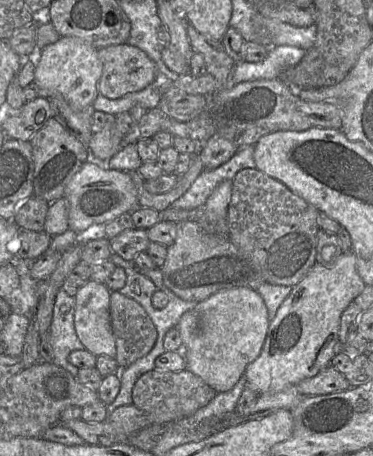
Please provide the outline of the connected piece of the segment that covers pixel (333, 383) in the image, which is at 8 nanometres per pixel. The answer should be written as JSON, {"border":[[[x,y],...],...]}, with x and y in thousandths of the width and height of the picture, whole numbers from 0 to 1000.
{"border":[[[887,800],[847,825],[804,836],[794,846],[812,868],[871,866],[946,851],[928,827]]]}

